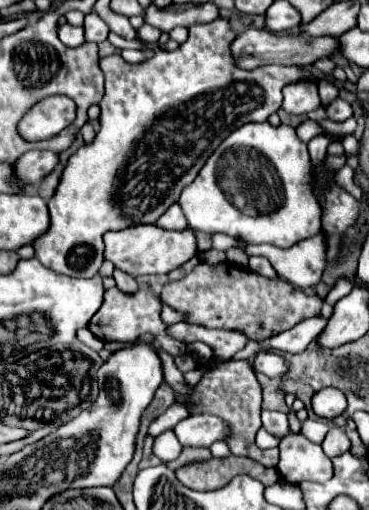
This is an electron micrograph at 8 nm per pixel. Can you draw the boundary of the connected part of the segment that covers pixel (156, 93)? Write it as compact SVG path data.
M217 17L215 21L211 23L197 23L197 25L191 25L189 27L189 39L177 49L177 51L155 51L155 55L145 61L145 63L139 63L139 65L131 65L127 63L121 55L109 55L109 57L103 57L101 59L101 71L105 73L105 97L101 99L99 107L101 107L101 131L95 135L93 143L91 145L83 145L67 163L65 171L63 171L63 177L61 177L61 183L55 191L55 195L49 199L49 213L51 213L51 227L45 235L41 235L33 247L35 247L35 255L37 259L47 267L47 269L53 269L55 273L61 273L61 275L69 275L69 277L83 277L83 279L89 279L93 275L99 273L101 265L103 265L103 235L107 231L119 231L119 229L125 229L125 227L131 227L131 225L141 225L141 223L155 223L165 211L167 207L171 207L183 187L187 187L195 177L197 173L201 171L201 167L205 165L205 161L209 159L209 155L213 153L213 149L217 149L217 145L231 133L235 131L237 127L245 125L245 123L251 123L251 121L267 121L267 117L271 113L275 113L279 107L281 107L281 89L283 85L287 83L293 83L293 81L317 81L315 75L311 75L309 71L301 69L301 67L283 67L283 65L265 65L265 67L257 67L257 69L241 69L233 63L233 55L231 55L231 43L233 43L233 37L237 37L237 33L231 29L229 25L229 19L223 19L223 17Z

